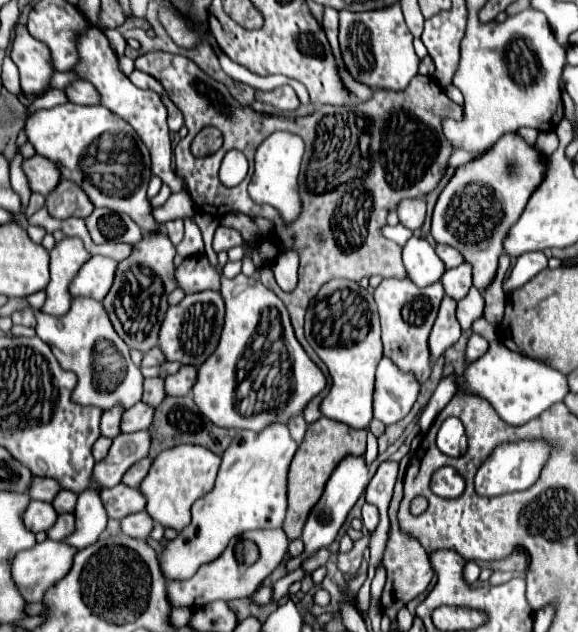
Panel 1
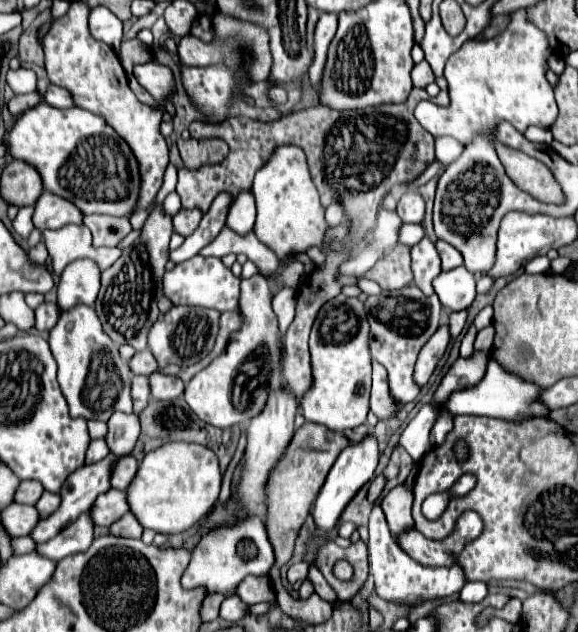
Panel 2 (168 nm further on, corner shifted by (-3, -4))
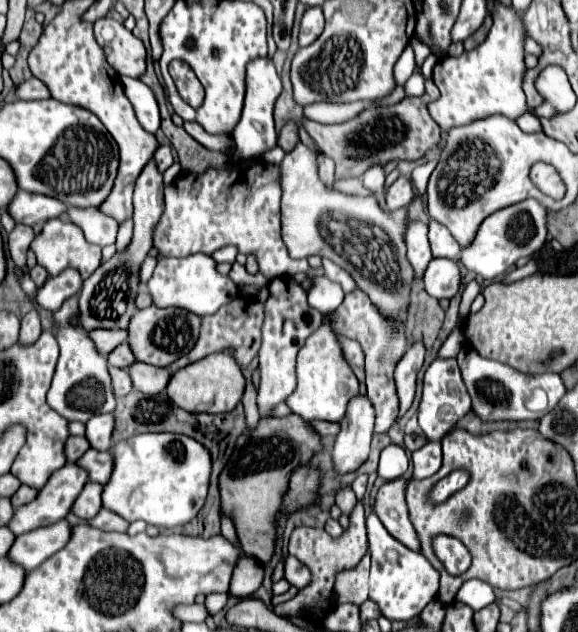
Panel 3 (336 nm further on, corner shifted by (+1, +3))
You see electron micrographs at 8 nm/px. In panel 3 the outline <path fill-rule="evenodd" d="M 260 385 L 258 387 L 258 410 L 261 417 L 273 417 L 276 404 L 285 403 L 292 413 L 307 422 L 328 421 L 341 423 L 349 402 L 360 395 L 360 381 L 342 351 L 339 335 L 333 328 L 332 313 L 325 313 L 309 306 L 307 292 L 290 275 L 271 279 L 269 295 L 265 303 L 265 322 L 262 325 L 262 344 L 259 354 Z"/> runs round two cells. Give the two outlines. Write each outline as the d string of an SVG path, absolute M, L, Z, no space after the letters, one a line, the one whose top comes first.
M290 275L271 279L269 295L265 303L265 322L262 325L262 344L259 354L260 385L258 387L258 410L261 417L273 417L276 404L285 403L297 385L297 354L306 338L322 323L322 312L309 306L307 292Z
M325 313L323 315L322 323L319 328L306 338L305 344L303 344L301 350L299 350L296 362L296 376L296 389L285 402L285 404L291 408L292 413L298 414L298 416L307 420L307 422L328 421L341 423L341 420L344 419L344 415L346 415L349 402L360 395L361 382L358 380L358 377L356 377L354 370L350 367L342 351L339 335L333 328L332 313Z

